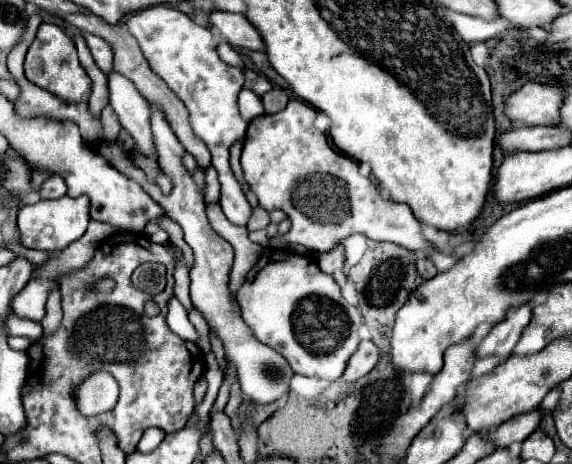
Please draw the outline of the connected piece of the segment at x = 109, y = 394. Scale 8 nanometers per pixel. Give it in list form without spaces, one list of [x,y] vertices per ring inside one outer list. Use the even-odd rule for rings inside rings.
[[[92,374],[82,382],[82,386],[76,392],[78,410],[84,416],[96,416],[102,412],[108,412],[118,402],[118,382],[110,374]]]

